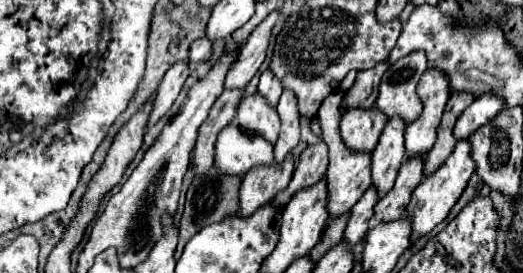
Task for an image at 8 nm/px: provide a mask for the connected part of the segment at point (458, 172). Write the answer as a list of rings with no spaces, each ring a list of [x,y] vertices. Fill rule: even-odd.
[[[460,141],[456,143],[450,157],[442,163],[442,167],[438,167],[434,173],[422,179],[422,183],[414,189],[412,201],[408,203],[408,209],[406,209],[406,217],[412,219],[412,241],[430,233],[440,221],[446,219],[446,215],[450,213],[450,209],[454,207],[462,191],[466,189],[466,183],[470,181],[474,171],[476,171],[476,165],[470,157],[470,141]]]

